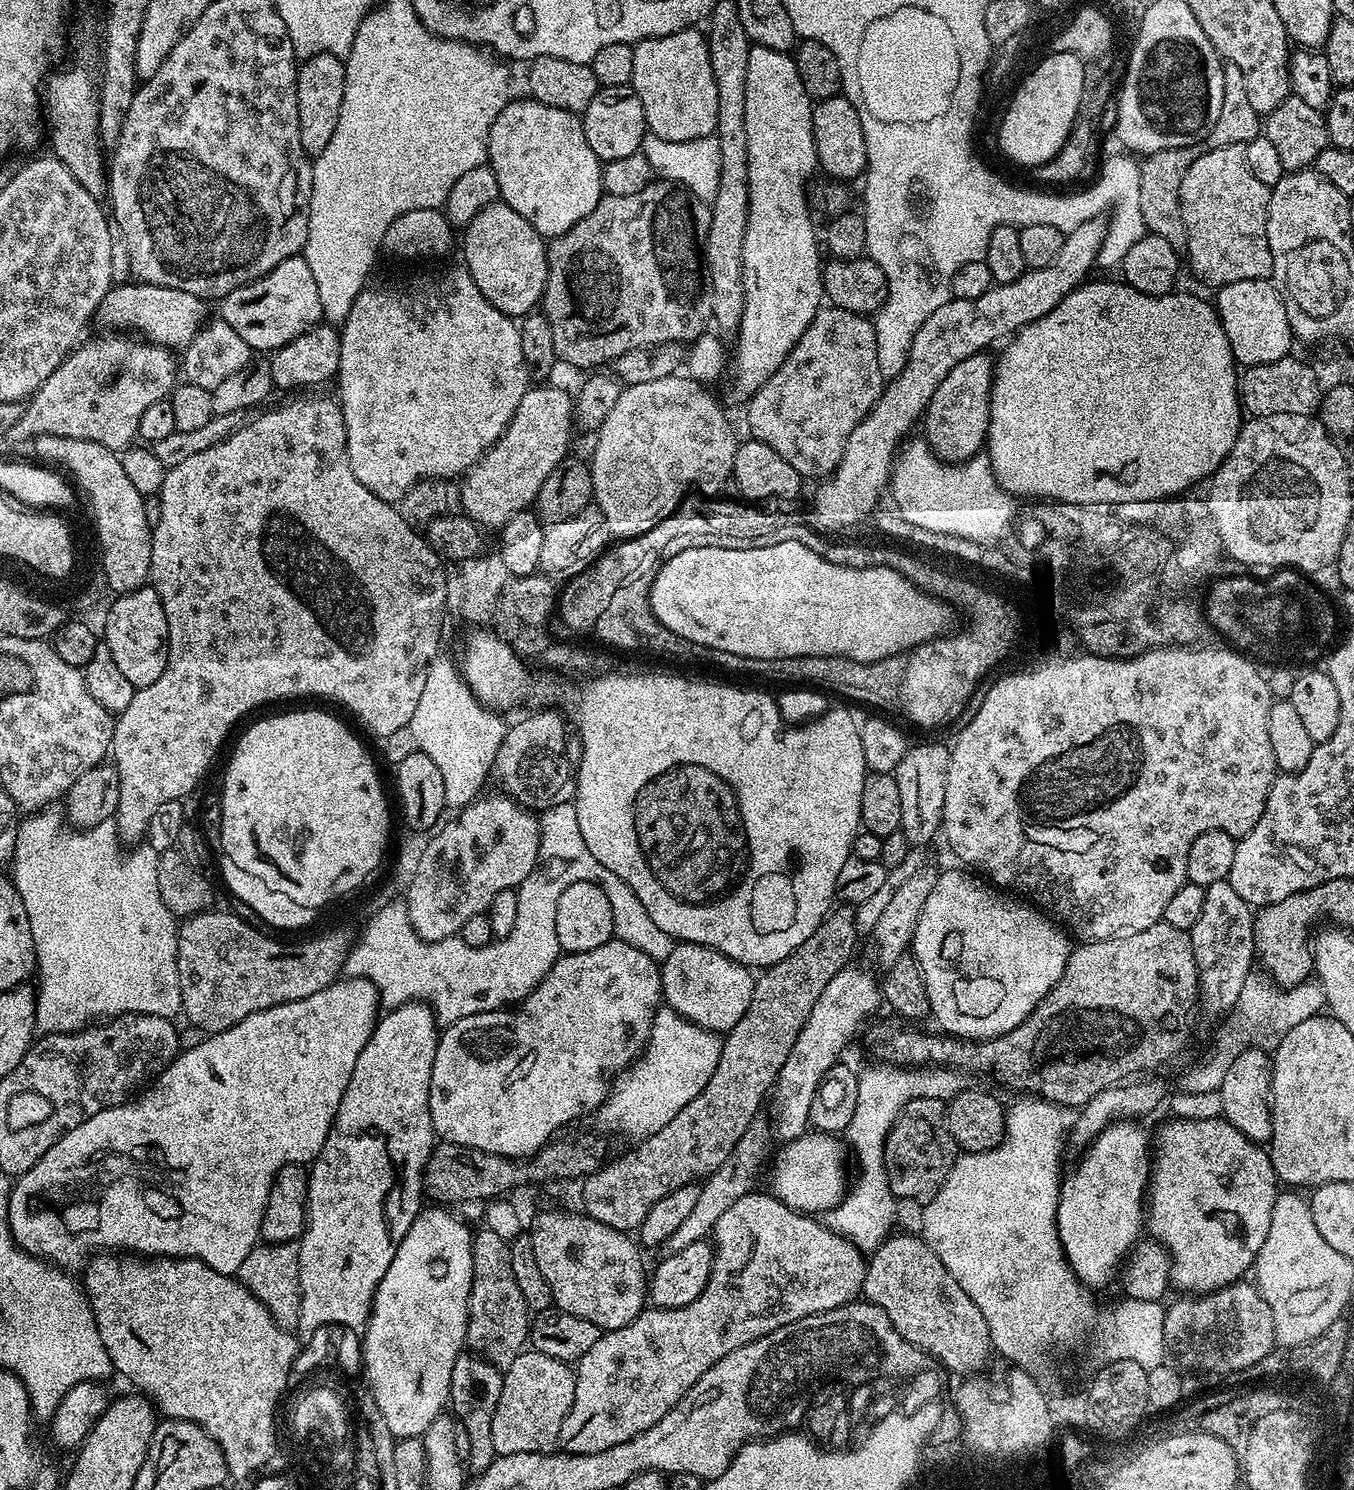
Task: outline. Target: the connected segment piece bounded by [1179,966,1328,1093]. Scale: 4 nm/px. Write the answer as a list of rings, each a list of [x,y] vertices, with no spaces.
[[[1254,966],[1247,974],[1237,1001],[1219,1025],[1221,1028],[1208,1058],[1181,1078],[1179,1086],[1181,1091],[1198,1093],[1219,1090],[1231,1063],[1239,1053],[1250,1047],[1267,1052],[1275,1051],[1282,1038],[1298,1026],[1299,1022],[1319,1015],[1327,1007],[1326,992],[1317,980],[1307,980],[1284,989],[1272,985],[1271,980],[1269,973],[1258,966]]]

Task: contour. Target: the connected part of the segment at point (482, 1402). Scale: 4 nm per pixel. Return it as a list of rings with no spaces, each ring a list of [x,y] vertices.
[[[462,1354],[454,1362],[454,1374],[450,1378],[450,1408],[455,1419],[466,1428],[467,1437],[470,1438],[470,1454],[466,1459],[466,1468],[469,1473],[479,1474],[490,1466],[497,1458],[494,1450],[494,1410],[498,1406],[498,1398],[502,1394],[504,1374],[488,1360],[475,1354]]]

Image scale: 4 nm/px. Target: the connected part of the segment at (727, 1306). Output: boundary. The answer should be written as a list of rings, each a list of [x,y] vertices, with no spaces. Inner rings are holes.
[[[753,1190],[747,1196],[738,1198],[738,1202],[734,1202],[734,1206],[730,1206],[730,1210],[726,1210],[726,1214],[722,1214],[722,1218],[718,1218],[718,1222],[712,1227],[710,1240],[714,1245],[714,1251],[710,1278],[706,1282],[702,1294],[694,1302],[687,1304],[684,1308],[649,1307],[641,1312],[640,1317],[634,1322],[630,1322],[618,1330],[604,1332],[598,1338],[598,1342],[594,1342],[594,1346],[575,1365],[576,1393],[574,1394],[574,1402],[572,1409],[569,1410],[562,1422],[562,1430],[560,1431],[559,1447],[563,1451],[570,1454],[598,1454],[602,1450],[610,1450],[610,1446],[618,1446],[622,1442],[642,1434],[650,1426],[654,1426],[654,1422],[661,1420],[696,1385],[698,1378],[702,1378],[702,1374],[706,1374],[706,1370],[710,1370],[710,1366],[714,1366],[719,1360],[726,1358],[726,1354],[730,1354],[782,1326],[793,1324],[819,1312],[834,1310],[843,1304],[853,1303],[863,1293],[868,1266],[865,1253],[861,1252],[854,1242],[850,1242],[845,1236],[839,1236],[835,1230],[828,1227],[827,1223],[820,1221],[819,1224],[816,1221],[819,1219],[815,1215],[798,1212],[796,1209],[783,1204],[777,1196],[773,1196],[767,1191],[764,1191],[765,1193],[760,1191]]]

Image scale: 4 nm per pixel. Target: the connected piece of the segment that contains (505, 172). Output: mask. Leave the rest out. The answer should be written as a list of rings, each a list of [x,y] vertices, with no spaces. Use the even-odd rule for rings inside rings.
[[[531,98],[523,99],[513,99],[498,114],[498,118],[494,118],[488,135],[486,164],[494,170],[494,178],[498,178],[500,200],[518,210],[518,214],[522,214],[522,218],[534,226],[538,235],[555,238],[566,234],[566,230],[582,222],[582,218],[586,218],[586,214],[598,206],[604,192],[604,183],[600,177],[602,162],[594,150],[590,150],[583,119],[577,113],[558,110]]]

